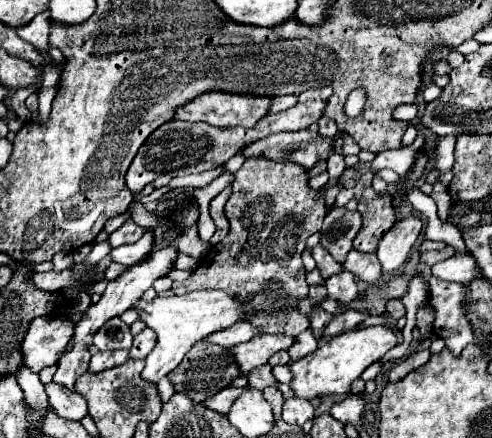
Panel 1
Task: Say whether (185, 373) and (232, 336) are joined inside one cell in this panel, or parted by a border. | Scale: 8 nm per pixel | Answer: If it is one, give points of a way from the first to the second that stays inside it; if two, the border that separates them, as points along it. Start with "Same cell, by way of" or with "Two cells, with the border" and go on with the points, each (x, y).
Two cells, with the border (206, 340), (210, 341), (211, 343), (216, 343), (217, 345), (222, 345), (223, 347), (230, 348)

